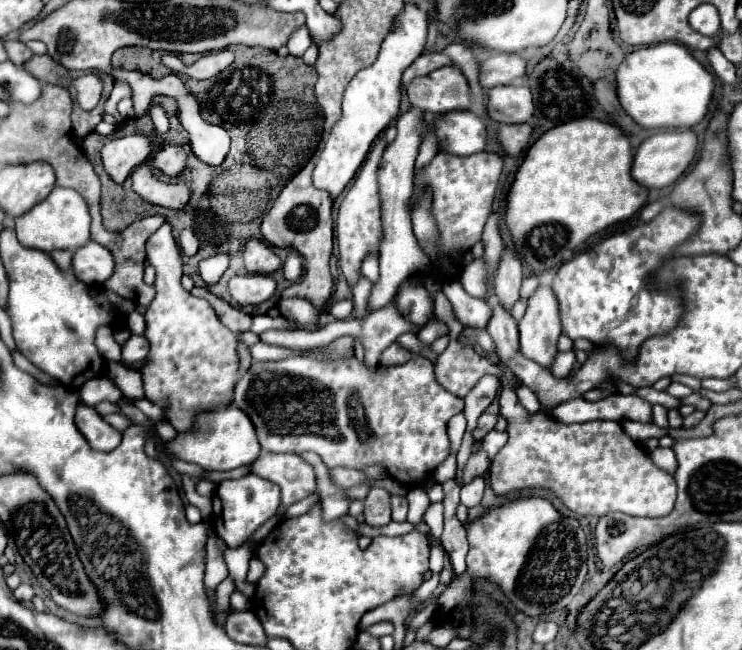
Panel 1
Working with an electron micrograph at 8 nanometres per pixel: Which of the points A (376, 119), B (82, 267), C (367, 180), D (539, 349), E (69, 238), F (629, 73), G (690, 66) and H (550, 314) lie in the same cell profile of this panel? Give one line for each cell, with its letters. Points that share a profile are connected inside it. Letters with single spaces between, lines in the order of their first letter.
A
B
C
D H
E
F G

